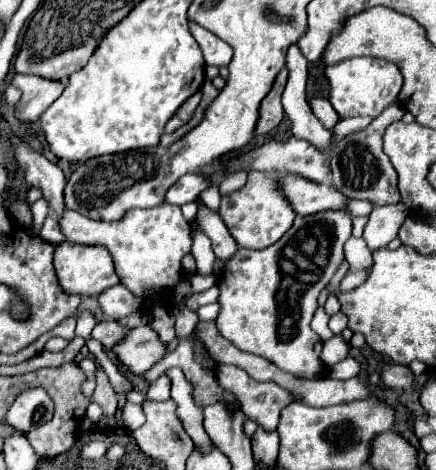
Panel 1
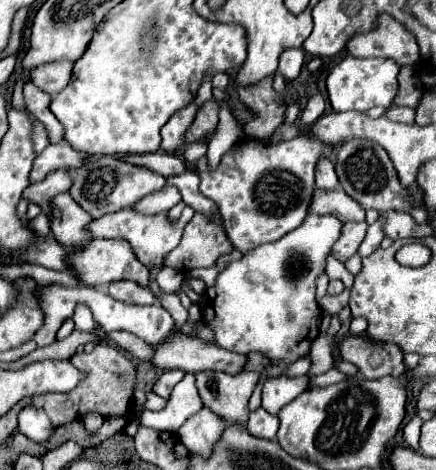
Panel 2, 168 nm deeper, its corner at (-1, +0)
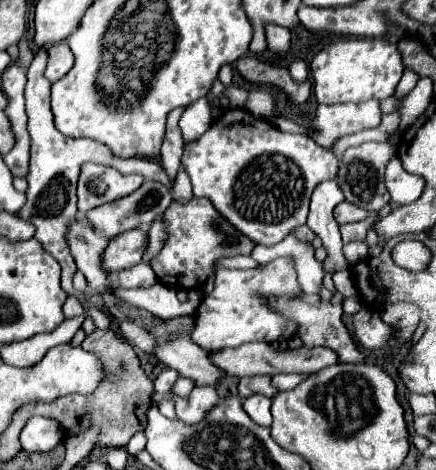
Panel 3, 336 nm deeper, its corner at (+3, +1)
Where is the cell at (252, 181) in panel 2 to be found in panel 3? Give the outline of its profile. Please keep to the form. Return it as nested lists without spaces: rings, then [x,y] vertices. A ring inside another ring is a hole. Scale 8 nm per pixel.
[[[228,108],[228,112],[216,118],[204,136],[184,148],[182,164],[192,180],[194,196],[208,198],[238,232],[264,246],[278,244],[292,228],[306,224],[312,190],[320,180],[334,178],[338,170],[338,158],[332,150],[318,146],[308,136],[280,132],[268,120],[256,118],[244,108]]]

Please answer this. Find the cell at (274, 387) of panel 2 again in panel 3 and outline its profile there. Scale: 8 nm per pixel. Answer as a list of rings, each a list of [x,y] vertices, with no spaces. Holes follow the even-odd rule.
[[[252,376],[252,378],[240,378],[238,390],[242,398],[254,396],[254,394],[264,394],[268,398],[274,398],[278,392],[272,388],[272,376]]]

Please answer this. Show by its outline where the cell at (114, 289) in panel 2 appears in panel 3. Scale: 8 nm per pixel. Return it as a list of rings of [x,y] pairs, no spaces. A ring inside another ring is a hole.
[[[140,262],[134,268],[118,272],[116,282],[122,288],[150,288],[158,280],[156,280],[156,274],[152,272],[152,268],[148,264],[144,264],[144,262]]]

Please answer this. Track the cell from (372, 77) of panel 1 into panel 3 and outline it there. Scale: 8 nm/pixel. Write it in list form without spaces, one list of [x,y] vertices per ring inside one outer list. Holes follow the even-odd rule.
[[[336,38],[314,56],[310,72],[314,78],[314,94],[320,104],[344,104],[392,96],[404,66],[396,44],[382,38]]]

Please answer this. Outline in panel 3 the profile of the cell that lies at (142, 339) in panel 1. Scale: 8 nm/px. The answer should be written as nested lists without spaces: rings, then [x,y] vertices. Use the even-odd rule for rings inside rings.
[[[254,342],[244,344],[238,348],[222,348],[216,352],[208,352],[212,364],[216,364],[220,370],[224,370],[228,376],[260,376],[260,374],[282,374],[282,372],[300,372],[300,374],[314,374],[322,368],[338,364],[338,356],[328,348],[298,348],[298,350],[274,350],[266,342]]]

